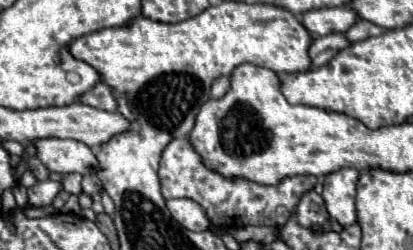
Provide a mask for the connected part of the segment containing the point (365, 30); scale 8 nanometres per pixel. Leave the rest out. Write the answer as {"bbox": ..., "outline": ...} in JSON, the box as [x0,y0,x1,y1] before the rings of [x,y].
{"bbox":[346,20,386,42],"outline":[[[358,20],[358,22],[346,32],[346,36],[348,36],[350,42],[360,42],[360,40],[366,40],[366,38],[370,38],[370,36],[378,36],[378,34],[382,34],[382,32],[386,32],[386,30],[380,28],[380,26],[376,26],[376,24],[372,24],[372,22],[368,22],[368,20]]]}

